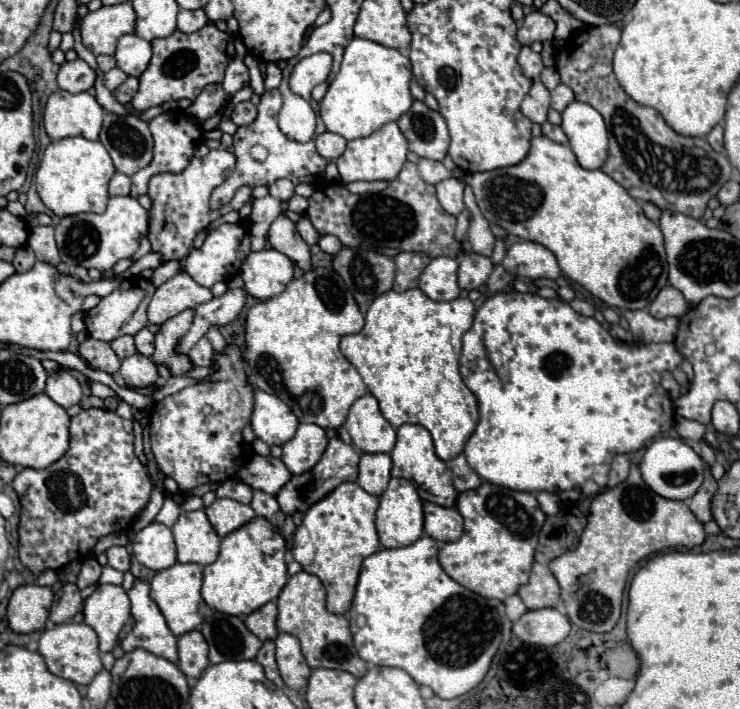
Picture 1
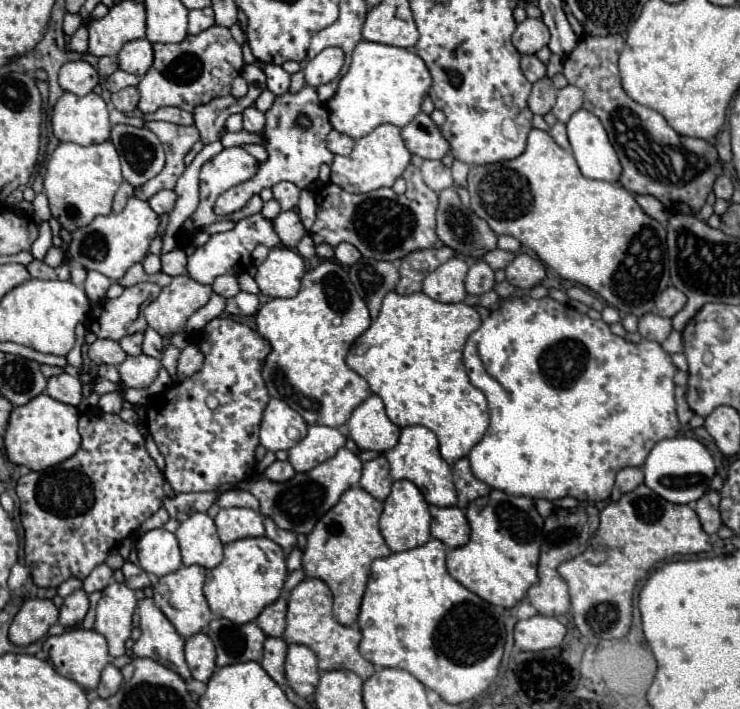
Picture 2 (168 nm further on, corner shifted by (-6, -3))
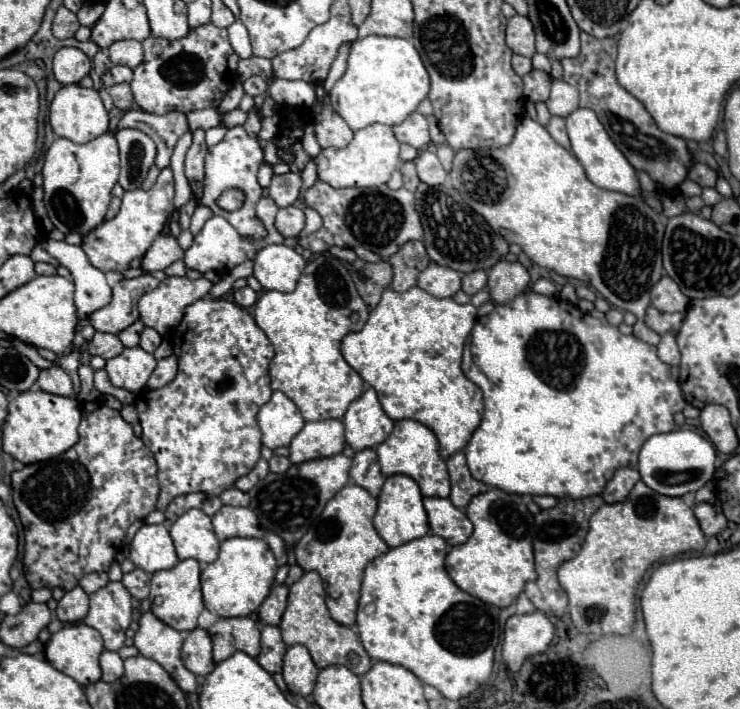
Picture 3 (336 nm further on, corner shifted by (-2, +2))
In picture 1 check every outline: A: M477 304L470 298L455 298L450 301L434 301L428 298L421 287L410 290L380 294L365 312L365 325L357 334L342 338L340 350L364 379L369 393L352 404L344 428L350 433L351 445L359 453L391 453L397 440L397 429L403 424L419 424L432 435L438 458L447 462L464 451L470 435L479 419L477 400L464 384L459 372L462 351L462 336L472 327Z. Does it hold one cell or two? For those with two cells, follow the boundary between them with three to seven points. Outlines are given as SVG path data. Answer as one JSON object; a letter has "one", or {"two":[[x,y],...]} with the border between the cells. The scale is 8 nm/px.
{"A":{"two":[[369,393],[375,397],[381,414],[396,429]]}}

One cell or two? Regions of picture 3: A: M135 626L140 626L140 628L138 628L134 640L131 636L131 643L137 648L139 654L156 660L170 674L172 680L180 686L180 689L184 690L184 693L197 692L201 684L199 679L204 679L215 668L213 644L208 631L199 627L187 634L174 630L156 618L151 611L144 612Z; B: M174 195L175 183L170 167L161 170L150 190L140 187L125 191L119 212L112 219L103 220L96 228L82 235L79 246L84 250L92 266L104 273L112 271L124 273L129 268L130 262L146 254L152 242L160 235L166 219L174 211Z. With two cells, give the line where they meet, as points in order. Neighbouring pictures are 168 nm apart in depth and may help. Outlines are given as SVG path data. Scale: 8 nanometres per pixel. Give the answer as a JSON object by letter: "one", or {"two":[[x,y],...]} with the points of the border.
{"A":{"two":[[186,634],[180,648],[180,657],[183,664],[198,679]]},"B":"one"}

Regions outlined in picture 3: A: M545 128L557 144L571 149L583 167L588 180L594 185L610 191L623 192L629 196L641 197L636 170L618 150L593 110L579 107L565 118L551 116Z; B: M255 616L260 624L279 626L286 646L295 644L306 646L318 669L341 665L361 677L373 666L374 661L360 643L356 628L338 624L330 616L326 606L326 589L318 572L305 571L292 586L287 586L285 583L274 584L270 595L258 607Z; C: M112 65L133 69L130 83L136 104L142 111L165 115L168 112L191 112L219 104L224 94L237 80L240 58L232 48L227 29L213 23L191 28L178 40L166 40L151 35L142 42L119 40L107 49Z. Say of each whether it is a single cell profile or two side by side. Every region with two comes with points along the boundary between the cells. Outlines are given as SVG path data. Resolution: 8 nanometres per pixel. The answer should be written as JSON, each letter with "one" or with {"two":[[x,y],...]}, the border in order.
{"A":{"two":[[565,118],[564,124],[571,148]]},"B":{"two":[[289,586],[285,609],[281,615],[279,625]]},"C":{"two":[[142,42],[143,59],[132,68]]}}

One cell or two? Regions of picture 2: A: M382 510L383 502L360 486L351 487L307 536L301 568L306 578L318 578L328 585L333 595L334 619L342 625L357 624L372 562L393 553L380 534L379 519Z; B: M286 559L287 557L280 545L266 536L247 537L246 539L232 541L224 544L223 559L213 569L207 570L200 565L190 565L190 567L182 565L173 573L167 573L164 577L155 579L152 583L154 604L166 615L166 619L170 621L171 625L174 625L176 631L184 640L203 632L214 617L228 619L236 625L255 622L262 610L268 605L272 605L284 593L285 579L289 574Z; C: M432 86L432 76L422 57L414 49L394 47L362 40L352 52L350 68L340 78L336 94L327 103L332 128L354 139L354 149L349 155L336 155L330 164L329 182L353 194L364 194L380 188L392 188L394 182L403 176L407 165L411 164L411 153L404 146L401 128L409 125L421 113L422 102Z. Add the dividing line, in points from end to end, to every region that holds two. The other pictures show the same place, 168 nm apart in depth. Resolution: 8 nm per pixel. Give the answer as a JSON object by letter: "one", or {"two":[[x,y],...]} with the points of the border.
{"A":"one","B":{"two":[[207,570],[202,585],[202,592],[214,616]]},"C":{"two":[[400,128],[390,123],[379,124],[368,134],[354,139]]}}

